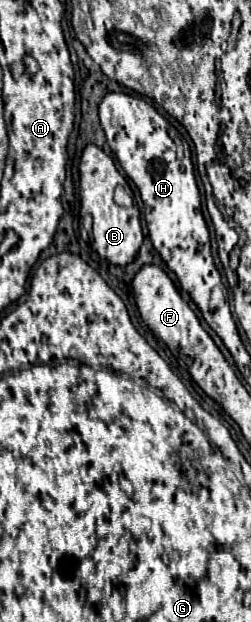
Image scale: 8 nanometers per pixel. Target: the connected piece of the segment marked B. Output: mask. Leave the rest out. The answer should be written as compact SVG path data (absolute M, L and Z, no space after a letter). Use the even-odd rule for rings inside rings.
M88 144L80 158L80 208L84 214L92 214L92 218L94 218L92 248L98 252L100 258L108 260L110 264L126 266L136 258L136 254L142 246L144 234L142 234L139 207L133 204L132 208L120 208L112 200L114 188L118 184L126 184L126 180L118 172L114 160L108 154L104 154L104 150L100 150L98 146Z

